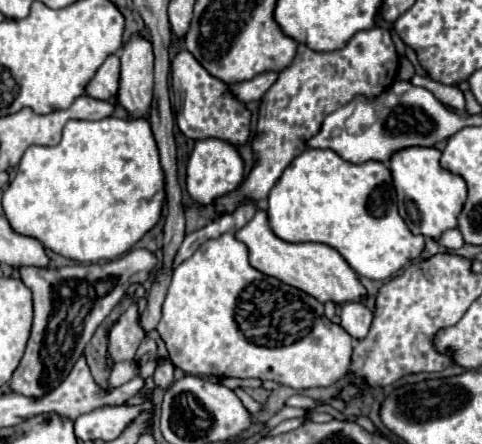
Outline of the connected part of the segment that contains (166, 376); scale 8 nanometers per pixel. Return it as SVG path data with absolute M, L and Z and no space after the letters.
M167 360L159 362L159 366L153 374L153 382L155 382L157 388L163 388L163 390L173 384L173 366L171 366L171 362L167 362Z

